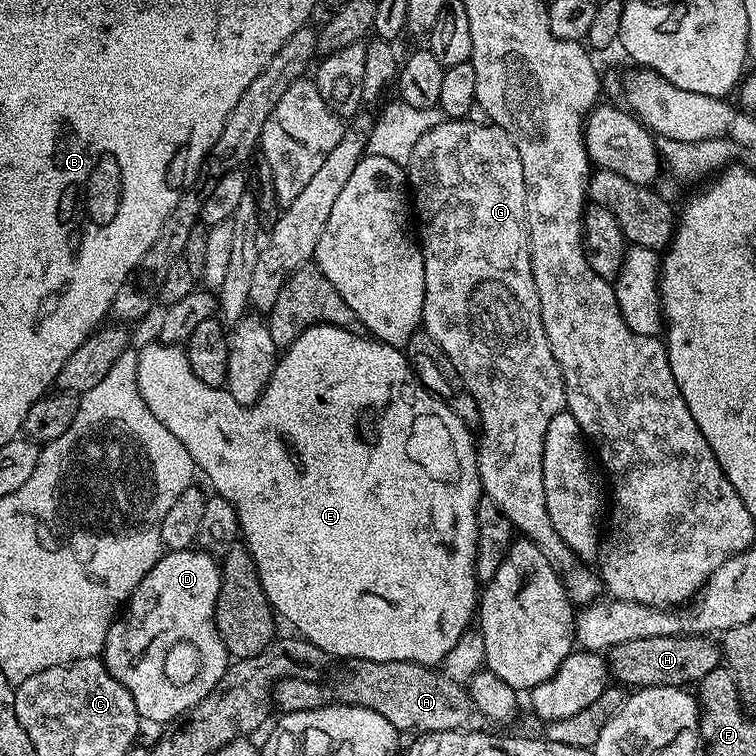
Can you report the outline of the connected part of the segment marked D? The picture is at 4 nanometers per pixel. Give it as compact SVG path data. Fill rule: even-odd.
M199 547L183 548L177 552L165 551L159 562L138 582L134 594L110 626L102 659L126 690L134 698L141 721L167 725L202 702L218 686L226 674L230 657L216 629L214 610L220 589L220 566L217 557Z

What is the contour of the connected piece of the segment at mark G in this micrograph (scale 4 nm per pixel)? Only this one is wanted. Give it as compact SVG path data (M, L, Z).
M445 118L438 126L434 126L422 138L418 138L418 146L414 146L414 154L410 154L410 162L406 166L406 184L410 189L411 199L414 201L414 216L420 219L420 236L418 243L420 253L424 259L424 269L426 270L426 294L424 295L424 318L422 321L423 331L427 332L438 346L452 360L454 370L462 378L464 387L478 404L480 411L480 427L478 429L478 443L476 446L476 465L480 475L480 487L483 495L498 506L498 510L509 522L513 529L523 539L532 540L546 554L546 558L562 574L564 588L568 591L568 596L572 599L573 605L583 606L593 603L602 596L602 581L591 567L581 566L577 557L558 538L554 530L554 522L550 522L550 514L546 510L546 486L542 482L542 450L544 449L544 439L546 438L546 426L550 426L550 418L554 414L565 411L566 390L564 389L564 379L562 370L554 358L554 350L550 350L550 342L546 338L546 330L542 326L542 310L538 302L538 290L534 286L534 270L530 262L530 246L528 245L528 211L526 210L526 182L522 178L522 158L518 158L518 150L514 142L502 129L497 128L491 122L475 124L472 118L463 120L450 120Z

